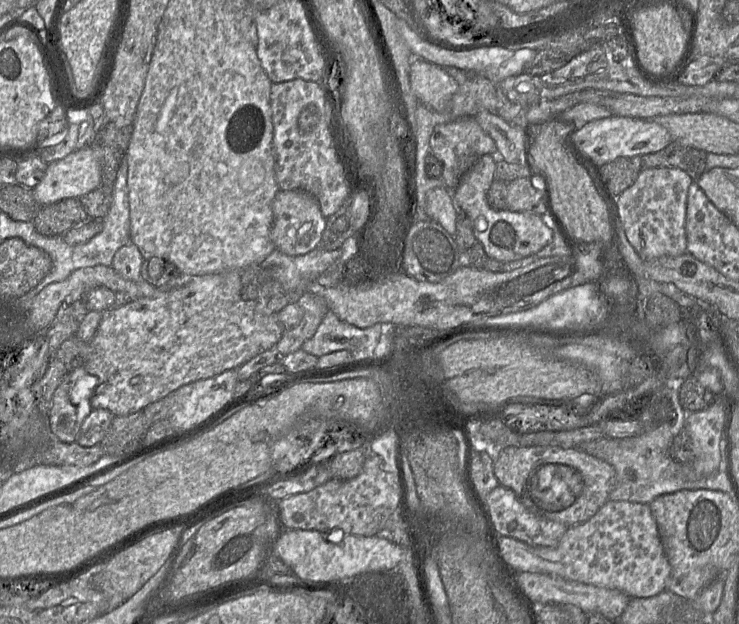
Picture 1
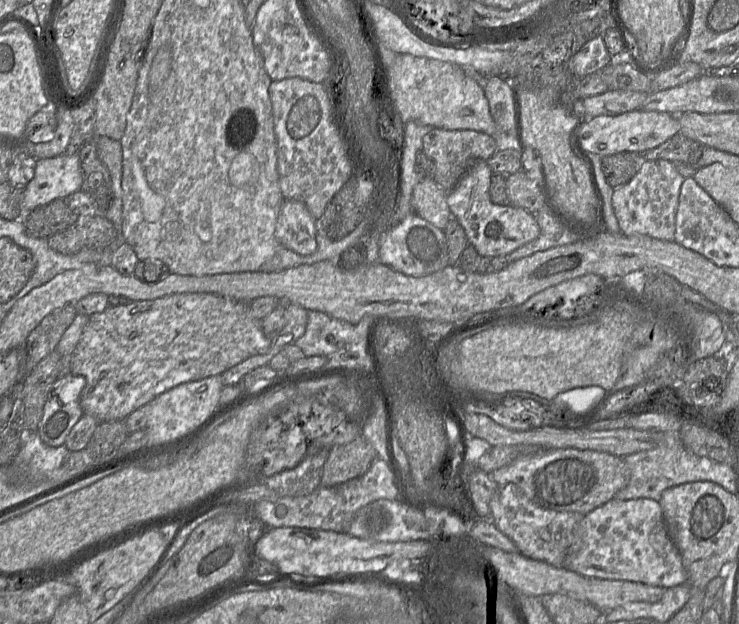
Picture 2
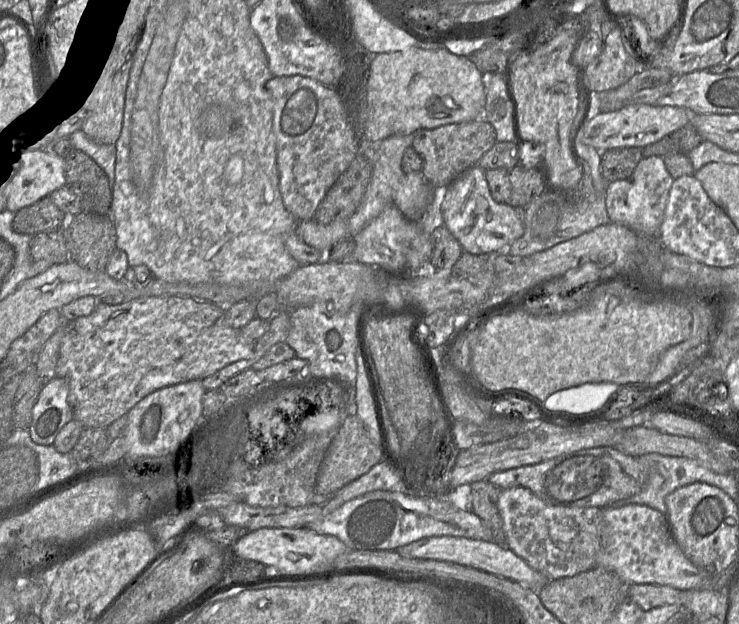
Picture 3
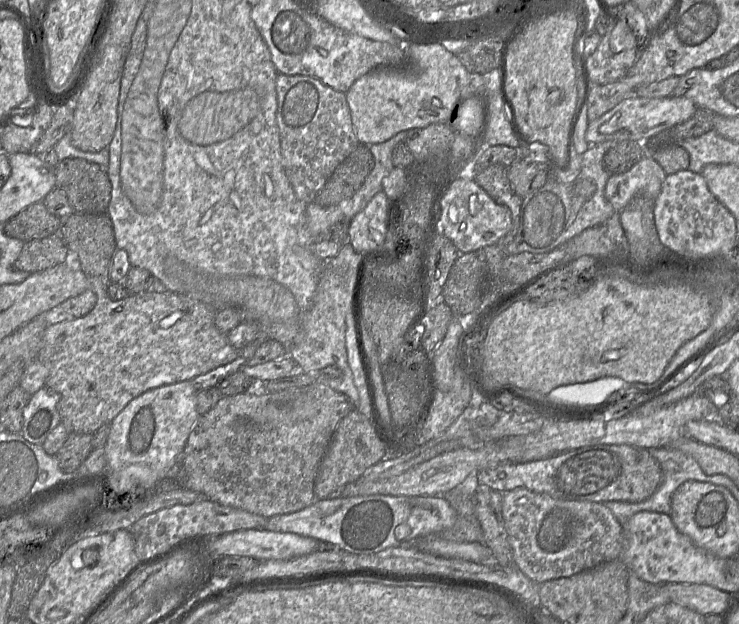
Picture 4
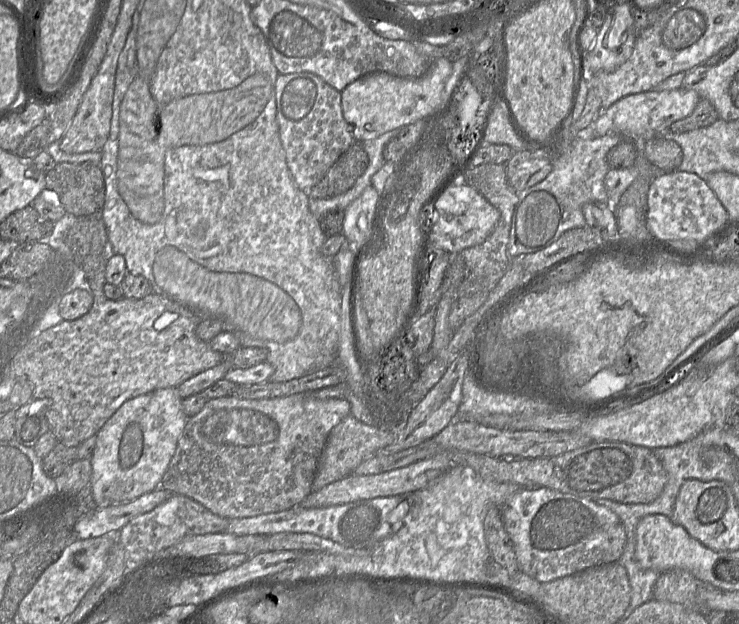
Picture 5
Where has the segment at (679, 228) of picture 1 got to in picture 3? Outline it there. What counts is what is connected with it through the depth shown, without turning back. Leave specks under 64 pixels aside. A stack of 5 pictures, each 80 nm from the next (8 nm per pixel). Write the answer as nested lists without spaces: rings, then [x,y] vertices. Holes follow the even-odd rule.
[[[645,157],[629,178],[608,183],[605,203],[610,222],[624,225],[637,235],[658,236],[673,181],[663,157]]]

